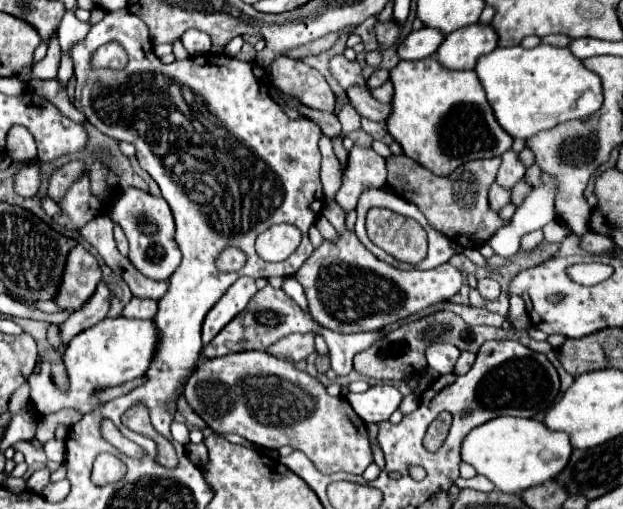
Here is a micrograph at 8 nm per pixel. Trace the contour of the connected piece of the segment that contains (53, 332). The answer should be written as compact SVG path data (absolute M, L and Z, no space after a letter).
M50 325L50 327L48 327L48 341L50 341L50 345L52 345L58 353L64 353L66 345L64 345L64 341L60 339L60 329L58 329L58 325Z

